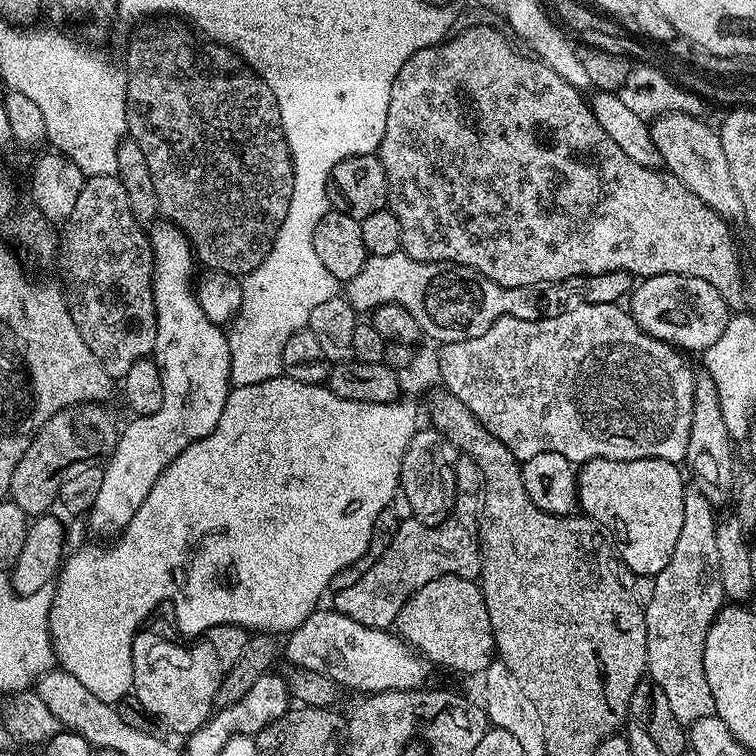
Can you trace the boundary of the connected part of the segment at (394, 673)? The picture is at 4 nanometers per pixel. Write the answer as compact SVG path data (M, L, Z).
M317 607L316 611L311 612L295 630L287 633L288 645L286 643L283 645L282 652L284 656L288 655L289 665L322 674L340 685L341 689L357 688L360 694L408 692L423 689L427 685L424 683L428 680L429 661L425 660L407 640L396 634L391 636L391 631L354 622L354 618L337 612L331 607L328 607L329 609L324 607Z

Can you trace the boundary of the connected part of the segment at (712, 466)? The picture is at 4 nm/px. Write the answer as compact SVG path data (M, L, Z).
M699 373L695 380L694 410L691 414L690 438L687 440L685 463L690 463L688 469L693 489L700 493L713 507L721 507L731 499L734 490L734 456L732 454L734 441L726 430L722 419L721 402L718 400L718 390L714 380L705 373Z

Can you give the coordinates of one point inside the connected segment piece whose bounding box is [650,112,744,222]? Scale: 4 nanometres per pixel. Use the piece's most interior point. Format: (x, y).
(692, 151)

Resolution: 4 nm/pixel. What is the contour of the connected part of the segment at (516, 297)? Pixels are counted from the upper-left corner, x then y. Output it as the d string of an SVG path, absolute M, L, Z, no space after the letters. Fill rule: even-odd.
M402 250L385 256L369 256L367 262L362 266L362 270L358 270L358 274L354 274L354 278L350 278L346 282L346 288L348 288L346 298L357 313L371 313L372 309L380 304L397 304L410 310L414 322L418 322L421 333L427 339L429 336L430 339L437 340L437 345L440 346L481 336L485 330L491 328L494 322L498 322L498 318L503 316L535 320L539 313L536 311L540 308L532 288L507 288L478 274L473 268L450 262L422 262L410 258Z

